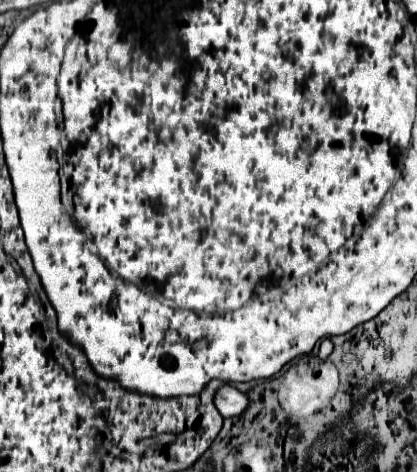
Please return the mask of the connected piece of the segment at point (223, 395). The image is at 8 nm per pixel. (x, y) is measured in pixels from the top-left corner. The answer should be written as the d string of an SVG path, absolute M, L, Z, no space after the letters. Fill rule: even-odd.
M223 384L215 392L215 408L221 412L223 418L239 416L247 408L247 404L249 404L247 396L229 384Z

